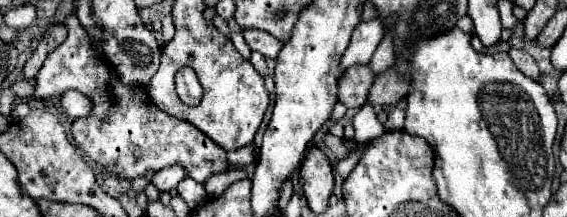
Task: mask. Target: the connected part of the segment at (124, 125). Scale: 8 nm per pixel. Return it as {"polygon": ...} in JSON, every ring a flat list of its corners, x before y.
{"polygon":[[67,16,63,24,67,26,69,36,55,52,47,56,39,76,35,78,35,92,31,94,31,100,47,100,49,96,61,96,67,90,79,90,91,98,93,110,89,118,75,120,71,134,75,144,93,162,113,170,113,174,121,174,121,178,145,176,165,166,181,164,187,174,201,184,211,174,225,172,229,168,227,152,201,130,153,106,141,88,131,90,123,86,115,70,105,60,97,58,91,38,79,24,77,16]]}

